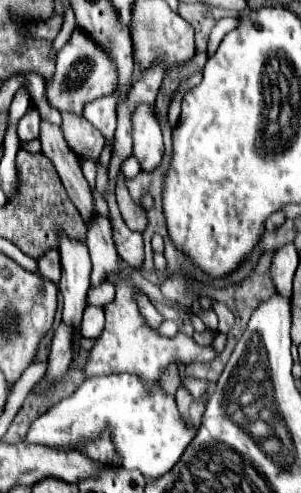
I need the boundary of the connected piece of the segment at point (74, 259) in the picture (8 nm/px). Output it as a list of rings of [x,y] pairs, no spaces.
[[[59,233],[59,255],[61,255],[61,281],[59,289],[65,297],[63,321],[71,325],[77,333],[81,331],[81,315],[85,297],[89,291],[91,259],[87,245],[69,239],[65,233]]]

